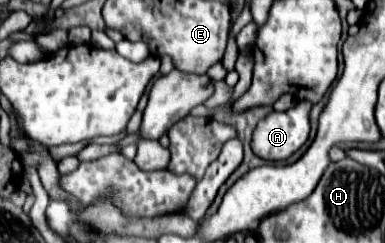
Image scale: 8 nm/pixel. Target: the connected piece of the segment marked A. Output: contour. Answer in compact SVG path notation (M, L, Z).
M298 101L288 111L272 111L258 121L252 149L266 161L284 161L298 151L310 135L310 101Z

